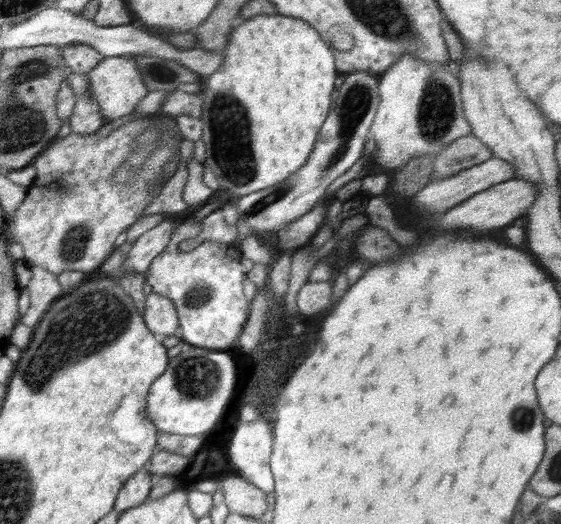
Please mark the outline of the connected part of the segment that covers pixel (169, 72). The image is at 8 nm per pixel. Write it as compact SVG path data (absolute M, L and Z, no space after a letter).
M128 55L136 62L136 68L144 76L144 84L149 91L174 89L182 83L203 82L204 76L184 67L172 59L162 59L154 55Z

